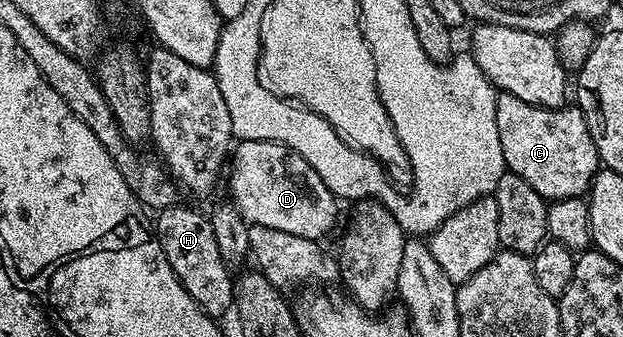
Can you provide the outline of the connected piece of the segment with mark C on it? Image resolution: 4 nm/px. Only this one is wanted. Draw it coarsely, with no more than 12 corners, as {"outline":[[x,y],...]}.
{"outline":[[496,95],[507,168],[548,202],[601,167],[578,106]]}

